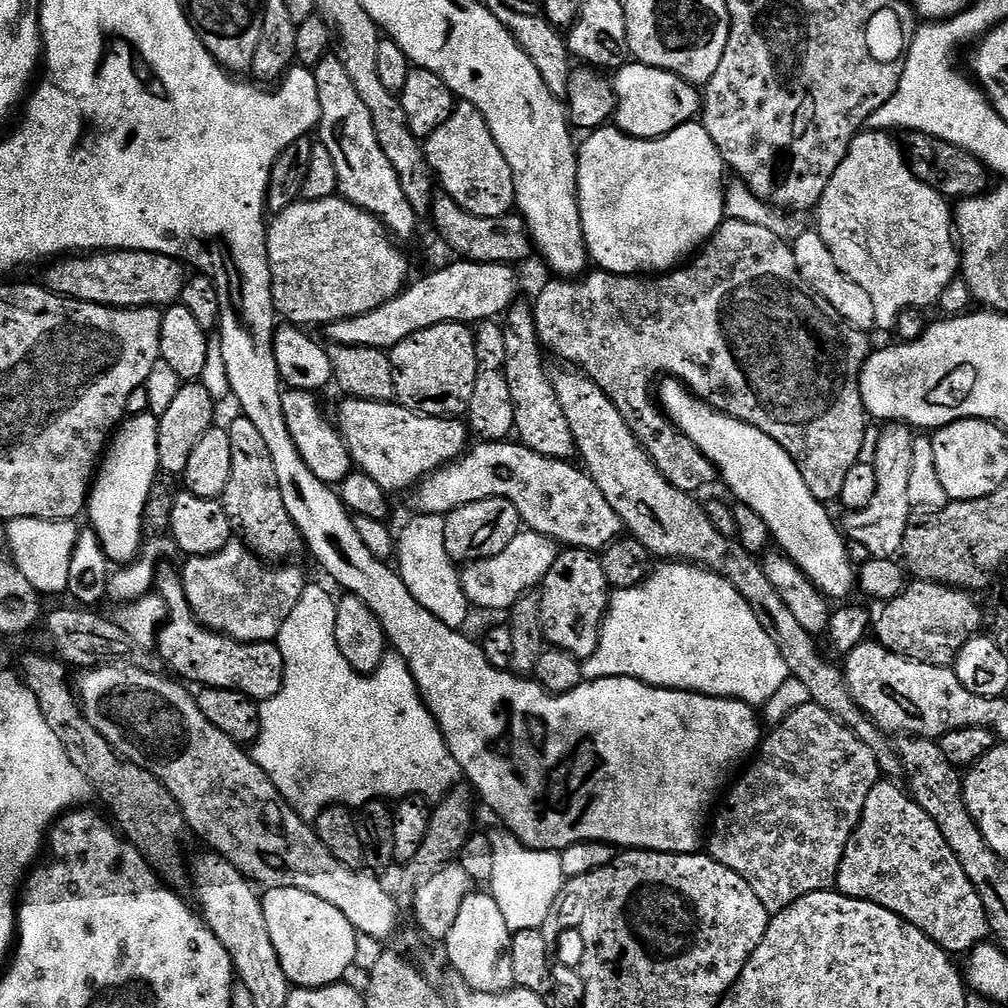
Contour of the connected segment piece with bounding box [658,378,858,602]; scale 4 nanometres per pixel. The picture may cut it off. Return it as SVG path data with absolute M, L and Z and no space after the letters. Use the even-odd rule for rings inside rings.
M664 378L659 384L658 404L663 415L715 464L719 479L737 496L735 499L750 506L750 510L766 522L771 539L780 543L779 551L791 558L829 601L847 601L844 599L852 588L854 592L858 582L857 569L848 557L848 545L837 521L835 524L824 509L827 508L825 501L814 498L794 458L790 458L770 434L762 434L762 430L710 407L679 380Z

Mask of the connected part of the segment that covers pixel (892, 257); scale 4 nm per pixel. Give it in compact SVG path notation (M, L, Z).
M864 130L852 139L842 166L834 170L834 178L830 178L830 186L826 186L818 205L818 231L822 242L830 246L838 270L842 270L850 282L858 282L858 286L866 290L874 305L876 328L890 333L896 327L896 319L907 308L928 310L931 304L932 307L939 305L942 290L946 290L960 272L960 249L949 201L912 173L903 147L892 138L886 132Z

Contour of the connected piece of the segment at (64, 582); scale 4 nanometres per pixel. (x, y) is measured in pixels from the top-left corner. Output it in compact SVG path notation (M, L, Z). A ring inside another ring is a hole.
M14 519L7 523L6 536L10 544L13 563L19 566L22 574L42 596L63 595L68 588L70 561L80 528L71 520Z

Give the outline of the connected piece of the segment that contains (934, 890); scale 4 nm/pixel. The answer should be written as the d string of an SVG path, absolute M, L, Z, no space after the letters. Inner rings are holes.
M881 778L876 781L874 790L870 790L870 794L866 798L866 806L860 815L858 826L846 846L846 854L842 856L840 869L836 875L835 887L843 896L849 896L855 900L874 902L878 906L898 914L898 918L910 922L910 926L918 926L918 930L922 930L922 934L926 934L926 938L930 938L942 951L949 954L957 954L956 952L967 954L989 939L990 929L988 927L986 906L982 906L982 898L978 894L974 882L970 882L970 878L966 878L966 870L962 870L962 865L958 862L958 858L954 858L954 850L950 850L950 842L946 842L946 838L942 838L942 830L938 830L938 826L934 823L934 818L930 818L930 814L926 814L926 810L922 810L922 806L918 806L918 802L912 796L911 791L904 789L903 792L896 784L899 783L895 779Z

